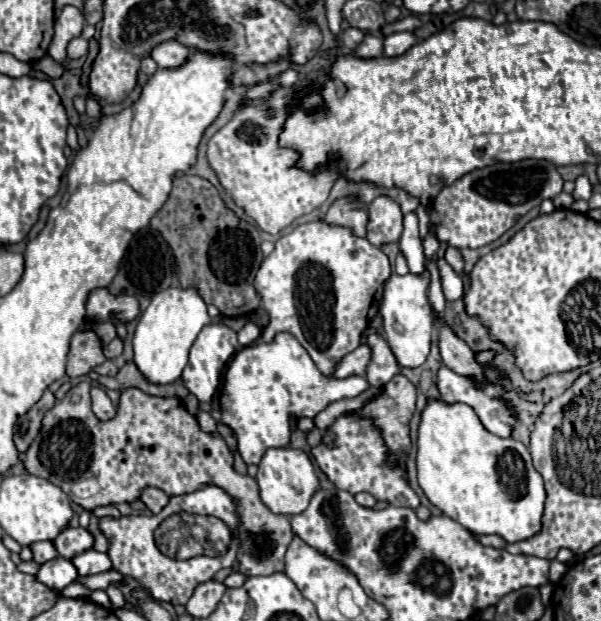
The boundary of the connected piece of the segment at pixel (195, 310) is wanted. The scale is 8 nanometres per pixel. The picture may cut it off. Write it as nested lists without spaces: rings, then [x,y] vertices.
[[[169,286],[153,294],[147,310],[141,314],[137,322],[137,330],[133,336],[135,364],[141,370],[141,374],[153,384],[177,382],[187,364],[191,344],[195,342],[201,328],[211,322],[213,320],[207,314],[207,304],[195,286],[191,288]]]

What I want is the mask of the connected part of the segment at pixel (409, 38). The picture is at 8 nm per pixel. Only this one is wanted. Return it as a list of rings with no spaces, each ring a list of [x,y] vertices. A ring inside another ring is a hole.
[[[395,32],[395,34],[389,34],[389,36],[383,40],[383,54],[385,54],[387,58],[401,56],[401,54],[407,52],[415,42],[417,42],[417,38],[413,36],[413,32]]]

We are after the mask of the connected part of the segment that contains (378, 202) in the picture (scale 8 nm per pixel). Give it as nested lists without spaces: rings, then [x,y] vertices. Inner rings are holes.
[[[379,196],[369,204],[367,240],[375,246],[397,242],[403,232],[403,212],[395,198]]]

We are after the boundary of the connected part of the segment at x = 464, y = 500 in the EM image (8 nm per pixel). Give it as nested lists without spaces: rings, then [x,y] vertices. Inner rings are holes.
[[[431,400],[427,404],[419,424],[417,476],[419,486],[423,488],[429,502],[451,520],[465,526],[471,534],[495,534],[503,538],[507,544],[515,544],[541,532],[541,518],[547,492],[543,488],[543,478],[531,462],[529,448],[519,440],[499,438],[487,432],[481,420],[475,416],[473,408],[469,408],[467,404],[443,404],[441,400]]]

